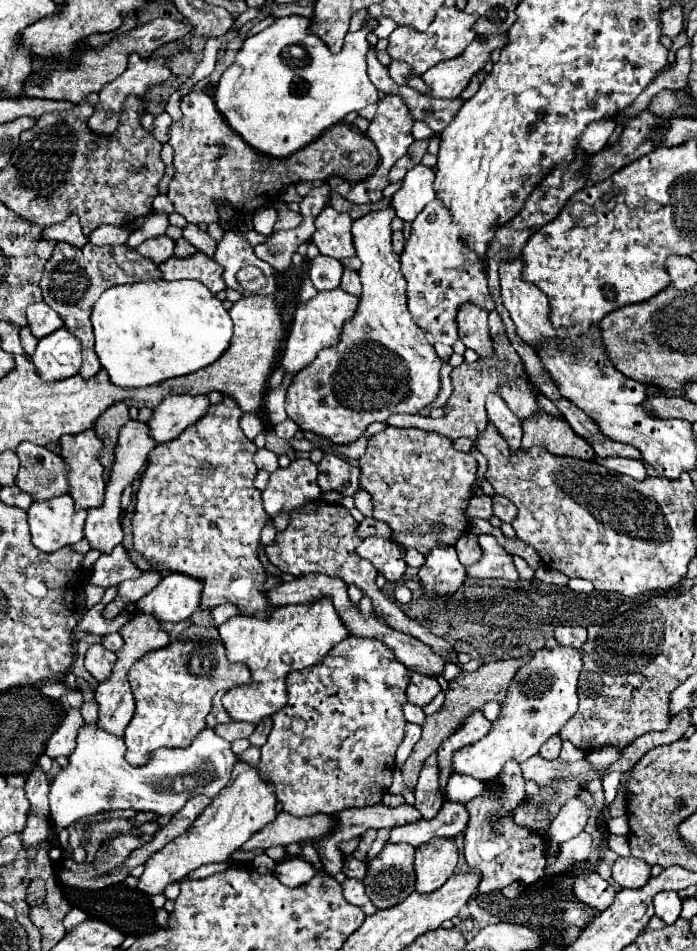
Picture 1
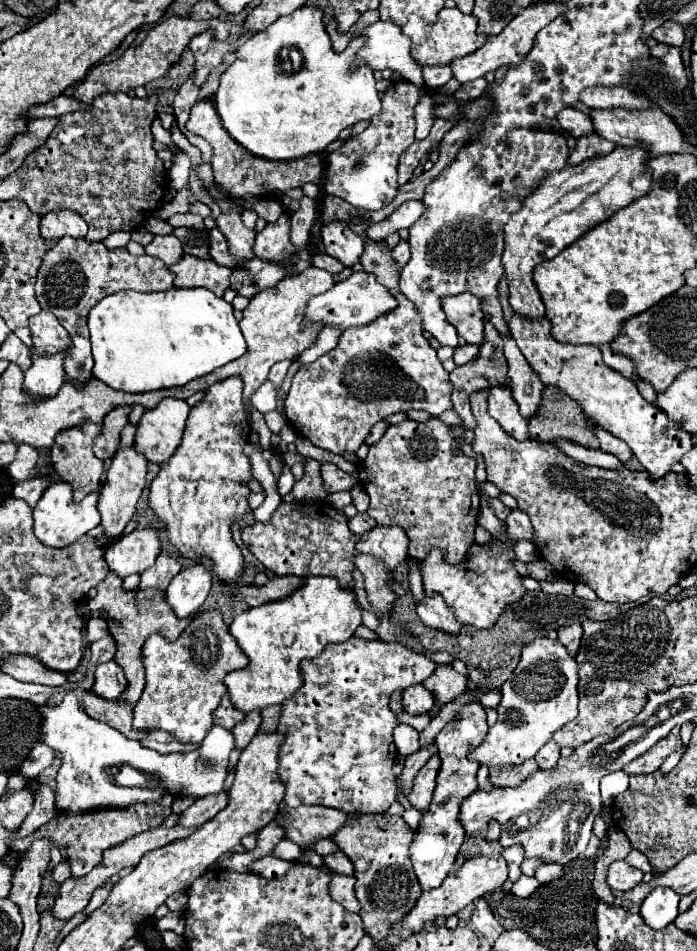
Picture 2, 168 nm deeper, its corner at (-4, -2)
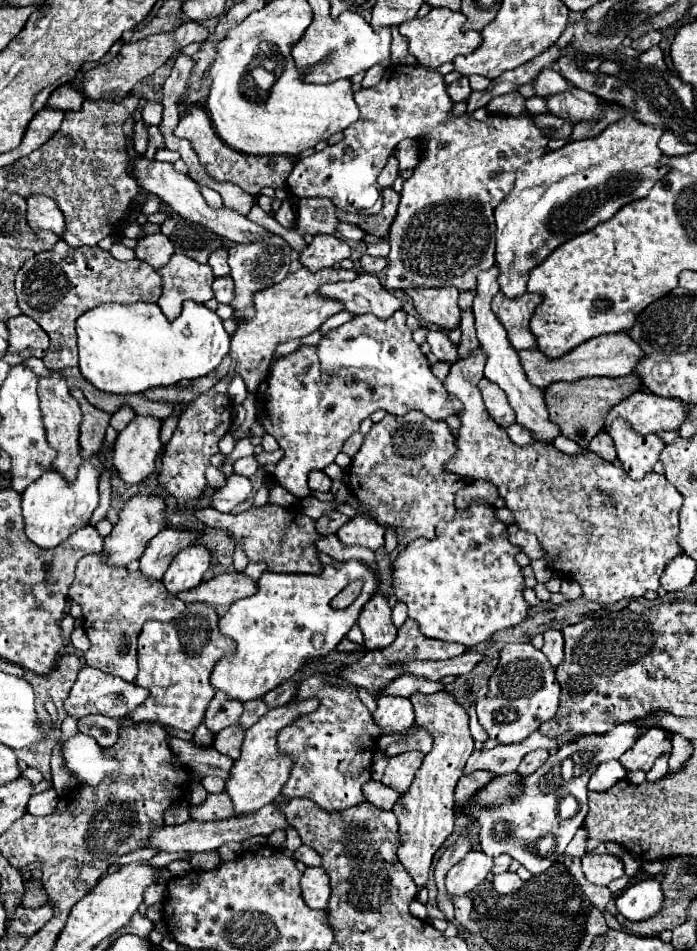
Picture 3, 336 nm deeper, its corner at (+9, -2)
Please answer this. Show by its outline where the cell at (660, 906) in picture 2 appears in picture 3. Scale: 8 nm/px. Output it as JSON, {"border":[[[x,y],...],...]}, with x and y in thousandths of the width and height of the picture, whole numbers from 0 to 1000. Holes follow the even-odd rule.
{"border":[[[941,924],[918,926],[907,933],[898,933],[884,943],[887,960],[892,960],[901,968],[910,971],[941,962],[950,956],[950,950],[953,950],[953,939],[947,928],[941,928]]]}

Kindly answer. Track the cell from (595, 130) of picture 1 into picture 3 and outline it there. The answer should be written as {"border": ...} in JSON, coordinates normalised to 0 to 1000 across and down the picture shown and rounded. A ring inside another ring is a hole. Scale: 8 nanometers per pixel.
{"border":[[[775,102],[755,104],[755,115],[758,115],[758,119],[763,119],[763,121],[778,121],[778,119],[786,119],[783,104],[775,104]]]}

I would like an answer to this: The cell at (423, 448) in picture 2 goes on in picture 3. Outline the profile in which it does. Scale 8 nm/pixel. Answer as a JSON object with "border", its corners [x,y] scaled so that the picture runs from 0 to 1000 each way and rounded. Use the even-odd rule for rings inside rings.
{"border":[[[588,432],[577,438],[554,436],[545,445],[534,447],[531,455],[522,460],[522,468],[505,481],[505,491],[499,495],[499,510],[505,521],[516,529],[514,539],[539,546],[554,556],[557,554],[565,556],[571,563],[571,569],[580,573],[585,573],[597,565],[620,567],[628,548],[651,546],[654,542],[651,523],[663,512],[669,512],[660,499],[637,495],[643,483],[651,476],[654,476],[654,464],[637,443],[620,443],[603,432]]]}

